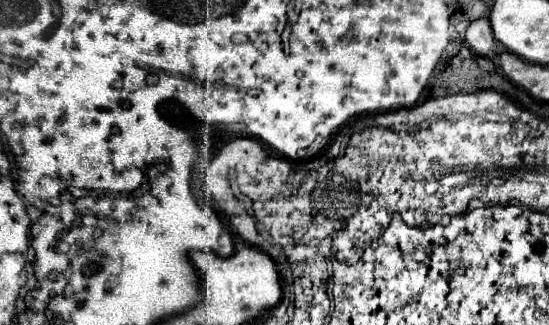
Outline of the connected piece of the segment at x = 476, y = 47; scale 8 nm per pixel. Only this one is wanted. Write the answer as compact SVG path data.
M484 17L484 19L476 19L468 25L466 29L466 41L470 45L470 49L478 55L488 55L488 51L494 47L496 39L494 39L494 33L492 33L492 27L490 27L490 21Z

